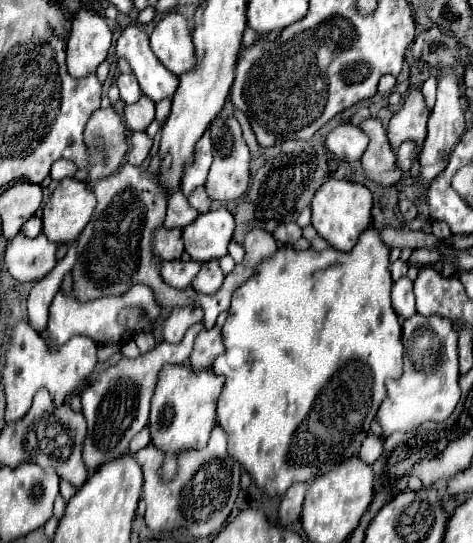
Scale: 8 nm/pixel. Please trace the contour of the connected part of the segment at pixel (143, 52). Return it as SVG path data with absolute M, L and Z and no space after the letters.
M132 25L122 31L116 43L116 53L118 57L128 59L144 95L154 101L174 97L180 79L158 63L158 57L148 45L148 35L140 27Z

